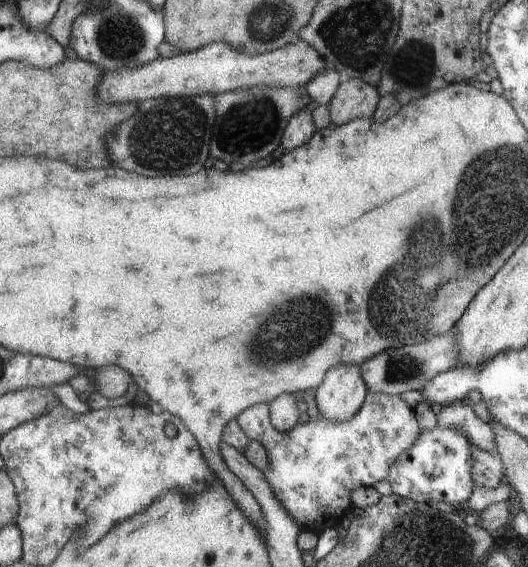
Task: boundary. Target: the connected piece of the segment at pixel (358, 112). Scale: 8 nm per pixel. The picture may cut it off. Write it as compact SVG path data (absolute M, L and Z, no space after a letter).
M342 80L330 98L330 124L342 126L352 120L370 120L374 116L380 94L364 80Z

